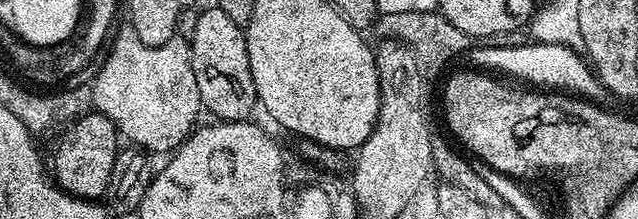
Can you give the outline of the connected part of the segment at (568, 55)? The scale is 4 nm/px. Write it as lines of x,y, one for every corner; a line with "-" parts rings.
527,41
524,45
511,47
471,46
468,52
471,68
479,72
497,73
538,89
553,89
573,96
581,96
593,103
606,105
612,96
608,88
598,79
598,73
579,52
560,44
546,44

